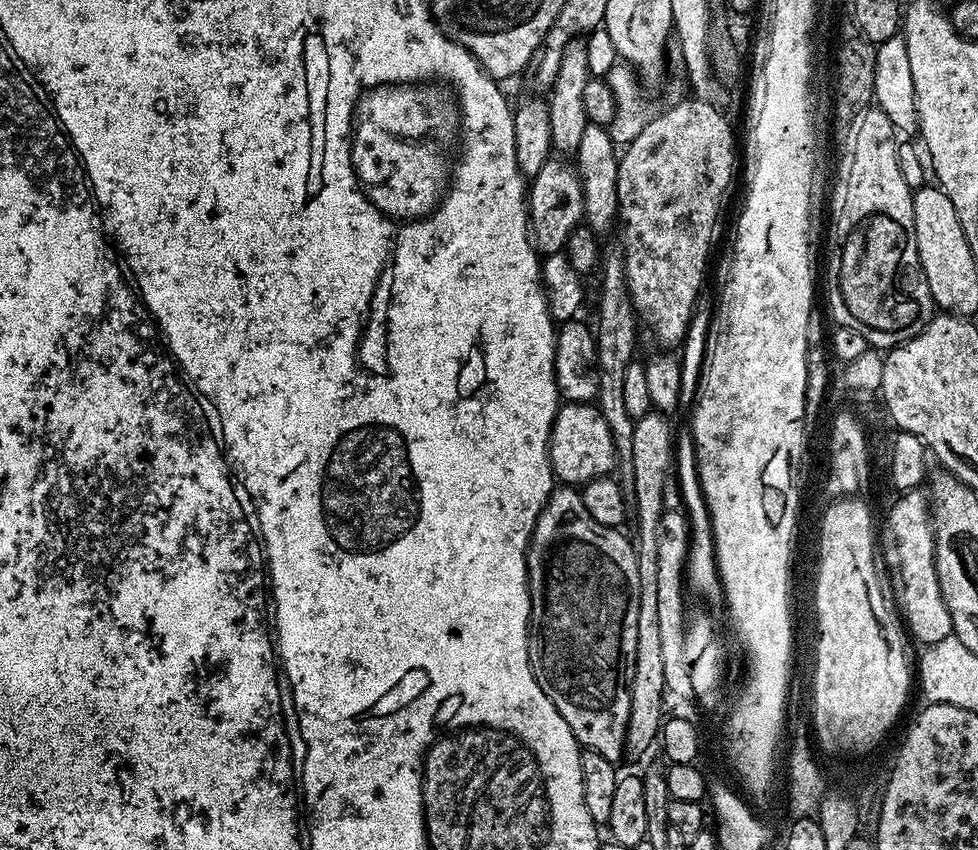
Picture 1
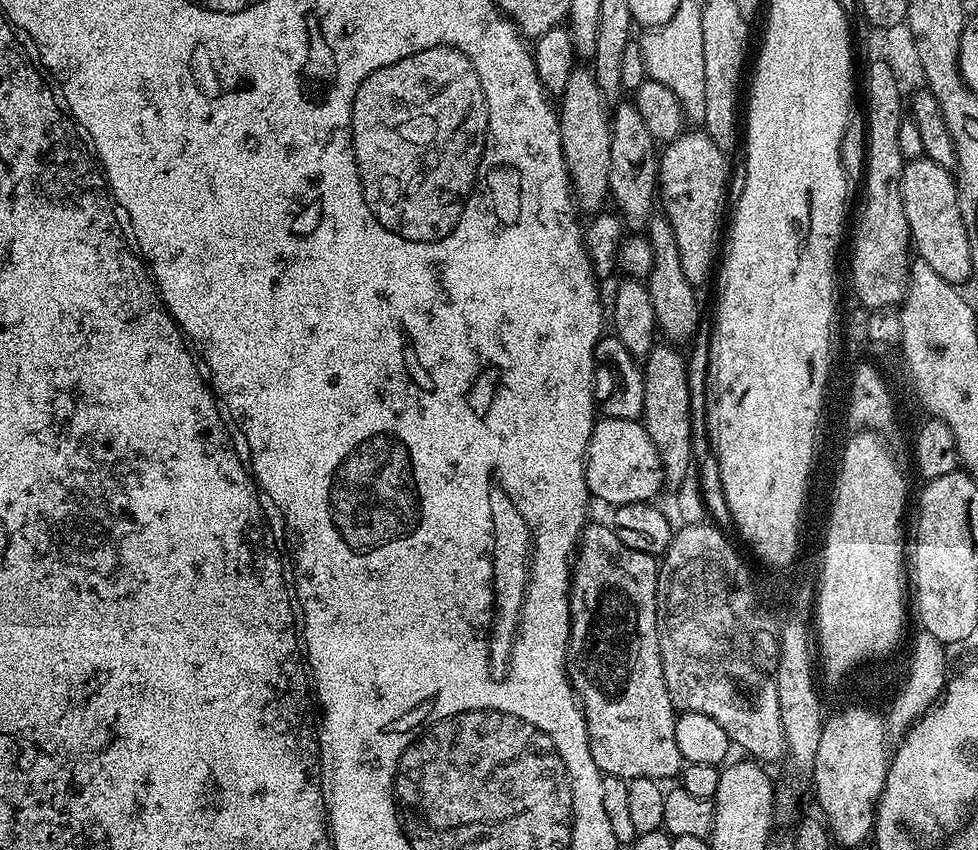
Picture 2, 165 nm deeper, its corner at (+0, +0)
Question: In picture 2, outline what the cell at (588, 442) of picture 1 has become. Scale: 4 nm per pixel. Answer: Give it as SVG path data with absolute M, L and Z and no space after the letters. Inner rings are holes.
M605 415L597 419L584 456L586 486L604 504L643 504L655 501L664 488L664 467L650 434L640 420L623 420Z

